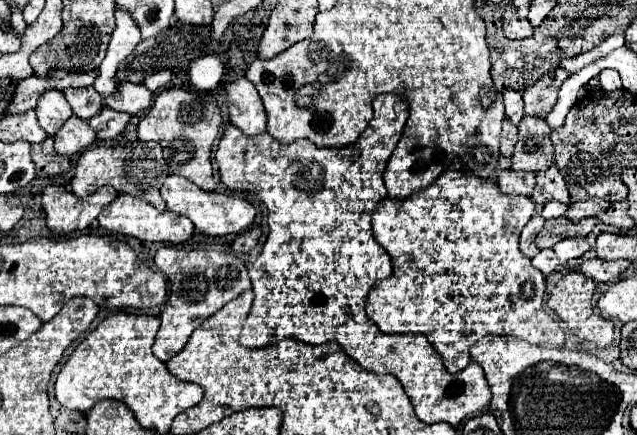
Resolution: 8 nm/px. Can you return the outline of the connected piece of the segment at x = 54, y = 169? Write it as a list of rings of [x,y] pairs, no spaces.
[[[48,137],[42,143],[32,145],[32,161],[36,163],[36,171],[42,175],[58,175],[70,169],[70,157],[58,155],[52,143],[54,139]]]

